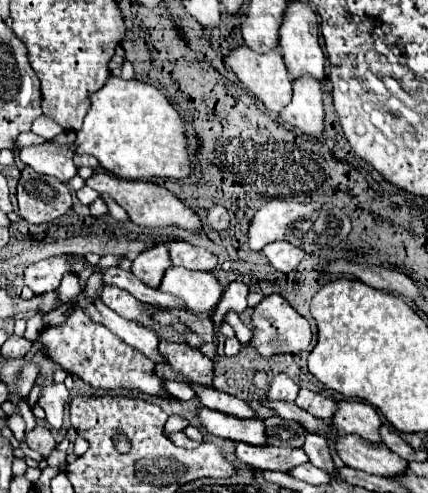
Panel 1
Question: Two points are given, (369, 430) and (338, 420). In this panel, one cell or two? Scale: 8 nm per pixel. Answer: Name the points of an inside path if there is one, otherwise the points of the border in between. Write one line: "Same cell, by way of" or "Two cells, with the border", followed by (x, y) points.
Same cell, by way of (349, 425)

